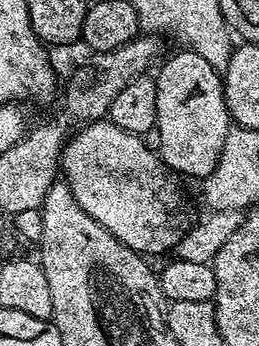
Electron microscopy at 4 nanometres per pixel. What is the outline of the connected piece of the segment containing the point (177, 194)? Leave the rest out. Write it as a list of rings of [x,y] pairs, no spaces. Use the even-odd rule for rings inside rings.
[[[109,119],[92,120],[67,139],[60,168],[74,201],[85,213],[134,252],[152,256],[173,251],[189,228],[190,218],[184,214],[179,177],[142,140],[139,133],[120,130]]]

